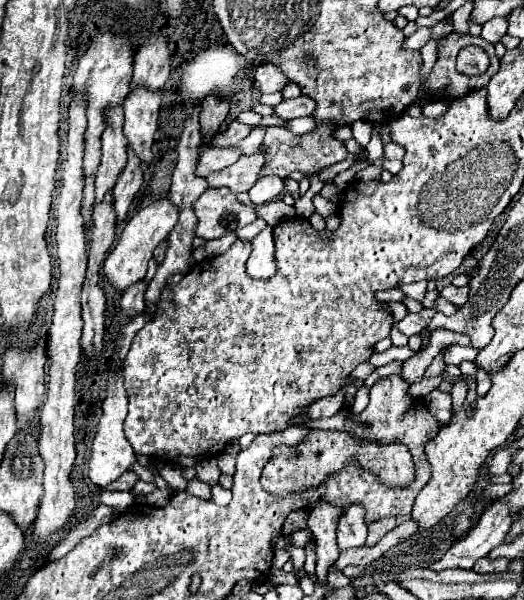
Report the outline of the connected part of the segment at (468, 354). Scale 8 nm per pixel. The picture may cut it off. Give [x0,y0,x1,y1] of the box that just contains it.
[444,344,479,365]

